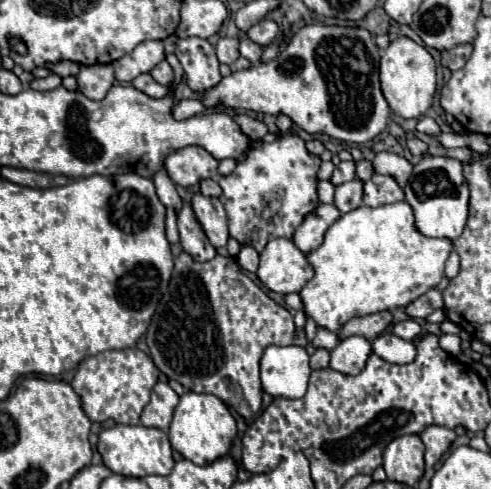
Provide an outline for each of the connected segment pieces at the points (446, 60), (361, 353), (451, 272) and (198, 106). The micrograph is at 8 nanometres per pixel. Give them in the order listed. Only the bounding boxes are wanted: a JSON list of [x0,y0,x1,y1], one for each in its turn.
[[441,44,473,70],[329,336,371,376],[444,251,460,280],[173,98,207,120]]

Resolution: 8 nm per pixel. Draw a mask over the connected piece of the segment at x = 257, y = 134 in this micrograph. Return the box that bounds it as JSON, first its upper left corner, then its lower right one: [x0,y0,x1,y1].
[233,114,269,140]

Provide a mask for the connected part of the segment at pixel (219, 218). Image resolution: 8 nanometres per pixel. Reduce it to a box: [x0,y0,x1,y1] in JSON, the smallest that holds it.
[191,192,229,248]

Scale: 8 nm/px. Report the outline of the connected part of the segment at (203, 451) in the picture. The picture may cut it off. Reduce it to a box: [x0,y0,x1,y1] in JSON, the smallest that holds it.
[167,392,237,466]

